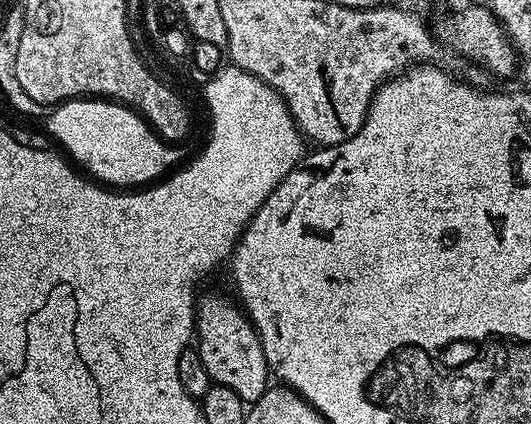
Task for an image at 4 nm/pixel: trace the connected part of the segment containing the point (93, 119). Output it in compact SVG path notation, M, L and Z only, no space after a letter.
M74 99L56 106L45 126L52 140L63 145L62 150L94 180L109 187L141 187L170 172L182 162L181 153L176 146L165 141L136 110L107 99Z

